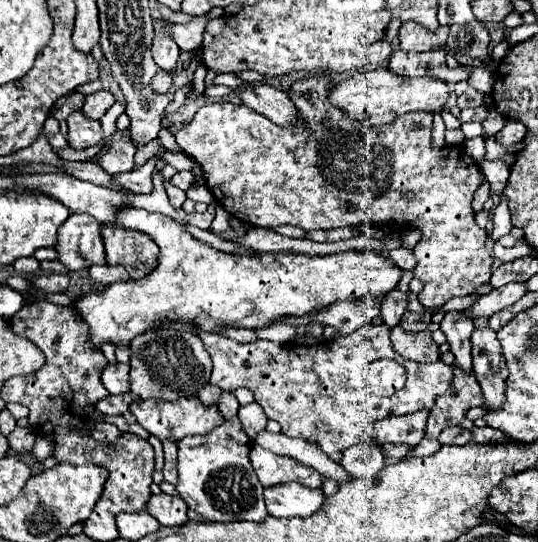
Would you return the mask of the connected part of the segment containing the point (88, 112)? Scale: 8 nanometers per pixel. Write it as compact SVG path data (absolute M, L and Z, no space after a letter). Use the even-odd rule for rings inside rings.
M98 91L94 95L88 95L86 97L86 103L82 107L82 113L88 117L88 119L94 119L94 121L100 121L100 117L116 103L114 95L108 93L108 91Z

